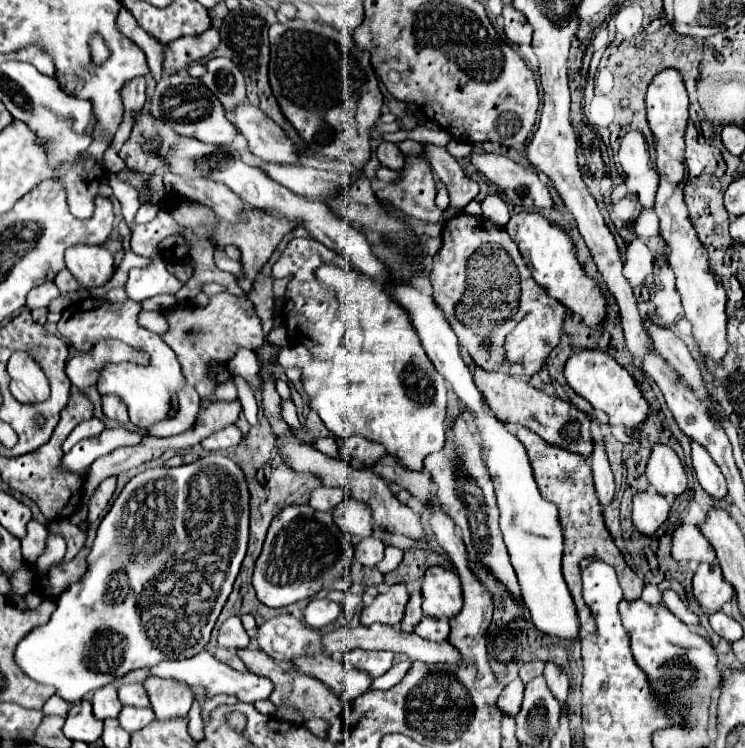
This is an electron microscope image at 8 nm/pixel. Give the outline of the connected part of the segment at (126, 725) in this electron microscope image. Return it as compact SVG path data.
M124 706L120 716L118 716L118 722L120 726L126 730L126 732L138 732L140 728L148 726L150 722L154 720L154 712L150 706L146 708L134 708L134 706Z

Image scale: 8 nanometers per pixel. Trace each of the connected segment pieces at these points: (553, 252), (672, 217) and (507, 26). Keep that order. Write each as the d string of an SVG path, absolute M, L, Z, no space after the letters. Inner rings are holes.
M516 212L512 214L510 222L506 224L506 232L510 238L518 244L520 254L530 268L534 280L548 290L554 298L558 298L566 308L570 308L572 314L580 316L584 324L596 328L606 314L606 296L600 292L600 286L596 280L588 278L582 266L576 260L574 254L574 242L572 238L560 230L558 226L552 226L542 214L538 212Z
M666 68L658 72L646 94L646 108L648 108L648 124L654 132L654 138L658 142L658 158L656 168L660 172L660 186L656 194L654 212L660 218L660 232L662 238L672 248L672 254L668 258L670 268L676 274L676 288L682 296L684 316L692 324L692 336L698 344L698 352L704 360L712 360L714 366L720 366L722 358L728 352L728 340L726 340L726 292L722 284L716 282L714 274L708 266L708 254L704 246L700 244L694 228L688 220L688 210L682 196L684 186L684 130L688 122L688 94L684 86L682 72L676 68Z
M504 6L502 18L504 18L504 32L506 32L510 42L514 42L518 46L520 44L530 44L532 28L524 20L524 16L520 16L520 12L516 12L512 6Z

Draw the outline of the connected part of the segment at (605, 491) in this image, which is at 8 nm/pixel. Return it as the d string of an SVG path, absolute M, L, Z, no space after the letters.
M598 446L594 448L594 454L592 454L592 472L594 472L596 494L598 494L600 506L606 508L612 504L612 498L614 498L614 476L612 476L604 450Z

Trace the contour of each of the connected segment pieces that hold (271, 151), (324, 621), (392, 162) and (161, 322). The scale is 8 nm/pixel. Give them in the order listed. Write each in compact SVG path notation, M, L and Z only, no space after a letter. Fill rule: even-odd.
M242 102L234 108L234 126L248 140L254 156L268 162L296 162L298 154L290 138L258 106Z
M314 598L304 608L304 620L310 628L326 628L340 614L340 604L330 602L326 598Z
M382 142L376 150L376 156L378 156L380 164L390 168L390 170L400 170L404 166L404 160L406 160L406 156L400 152L400 148L392 142Z
M142 310L142 312L138 314L138 324L142 324L144 328L148 328L148 330L152 330L152 332L156 332L156 334L162 334L162 332L168 330L168 324L166 324L162 312Z

